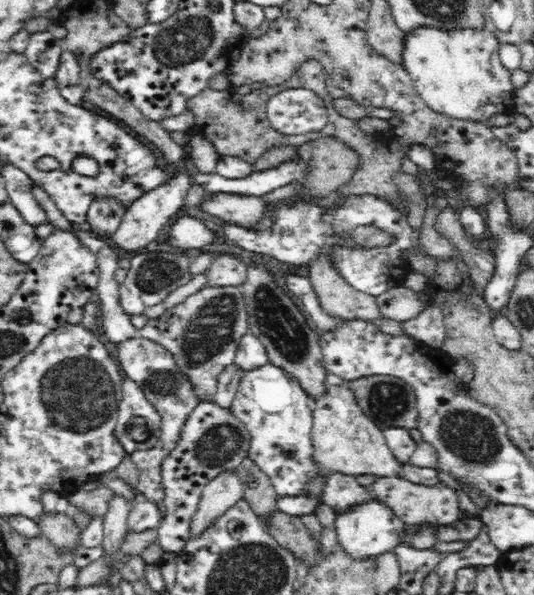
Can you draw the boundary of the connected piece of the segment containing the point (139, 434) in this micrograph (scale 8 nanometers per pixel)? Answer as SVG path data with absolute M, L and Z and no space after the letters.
M125 379L116 435L129 455L151 450L160 442L162 416L137 384Z

